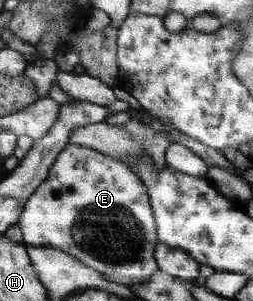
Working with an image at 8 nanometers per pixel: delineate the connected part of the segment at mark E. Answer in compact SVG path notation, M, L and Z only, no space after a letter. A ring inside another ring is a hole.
M66 146L58 154L46 179L30 197L21 213L24 243L27 247L51 247L65 251L86 265L102 272L108 281L122 285L146 283L157 271L159 265L155 256L159 235L153 204L142 177L131 170L122 160L104 155L94 148Z

